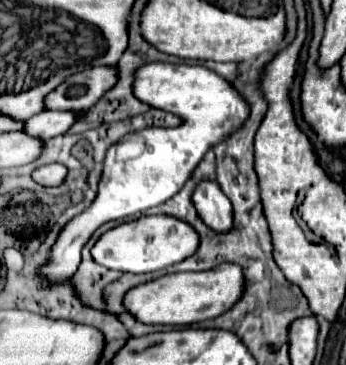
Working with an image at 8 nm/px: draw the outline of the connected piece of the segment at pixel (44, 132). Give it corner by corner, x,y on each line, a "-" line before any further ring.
43,111
25,121
27,129
23,129
23,133
45,141
63,135
73,123
75,123
75,115
71,111

